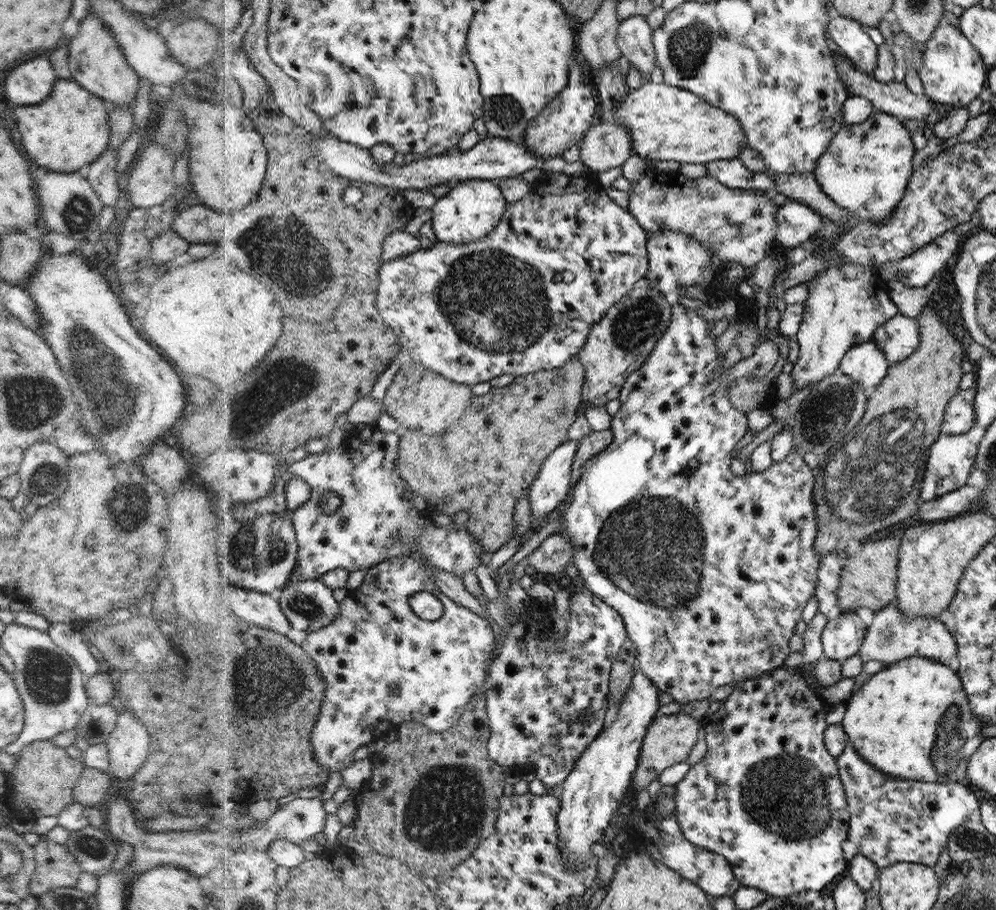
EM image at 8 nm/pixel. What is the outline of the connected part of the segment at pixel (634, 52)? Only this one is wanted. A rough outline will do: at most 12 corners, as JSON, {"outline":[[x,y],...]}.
{"outline":[[643,16],[620,21],[622,55],[644,83],[656,62],[652,28]]}

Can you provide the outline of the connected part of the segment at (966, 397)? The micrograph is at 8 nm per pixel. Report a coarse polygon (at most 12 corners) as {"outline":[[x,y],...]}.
{"outline":[[974,386],[960,388],[945,410],[942,432],[964,434],[975,424]]}

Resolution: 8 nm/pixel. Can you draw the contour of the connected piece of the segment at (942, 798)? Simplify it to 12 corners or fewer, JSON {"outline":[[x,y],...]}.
{"outline":[[847,741],[850,837],[881,870],[934,866],[978,811],[958,782],[892,778]]}

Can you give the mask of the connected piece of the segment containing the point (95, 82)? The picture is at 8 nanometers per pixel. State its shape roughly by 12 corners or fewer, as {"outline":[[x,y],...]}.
{"outline":[[90,12],[70,40],[72,78],[119,108],[139,74]]}

